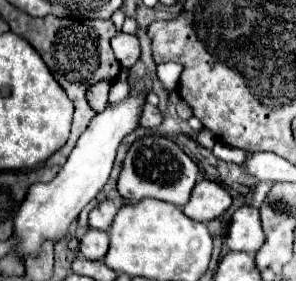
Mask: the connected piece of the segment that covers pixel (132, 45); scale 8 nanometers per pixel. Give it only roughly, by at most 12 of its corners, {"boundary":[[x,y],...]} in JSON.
{"boundary":[[116,34],[112,50],[118,62],[132,68],[140,58],[138,38]]}

